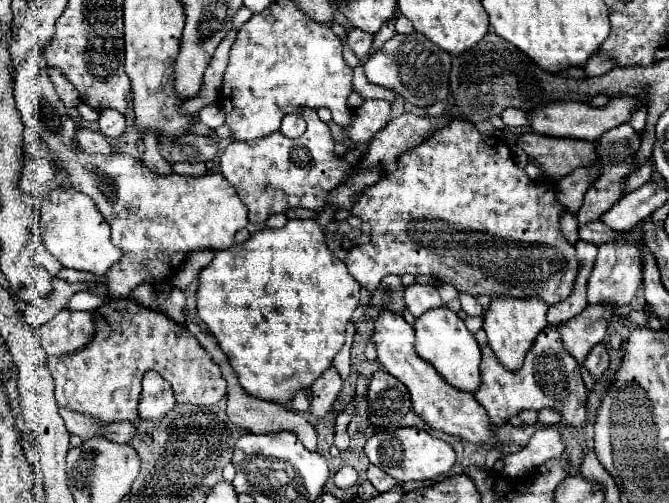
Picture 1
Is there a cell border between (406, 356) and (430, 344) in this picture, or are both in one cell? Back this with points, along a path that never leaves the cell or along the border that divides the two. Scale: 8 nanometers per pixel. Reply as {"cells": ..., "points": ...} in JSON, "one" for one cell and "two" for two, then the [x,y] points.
{"cells":"two","points":[[413,327],[416,353],[422,359],[428,361],[429,364],[432,364],[436,371],[450,385],[453,385],[456,389],[473,394]]}

